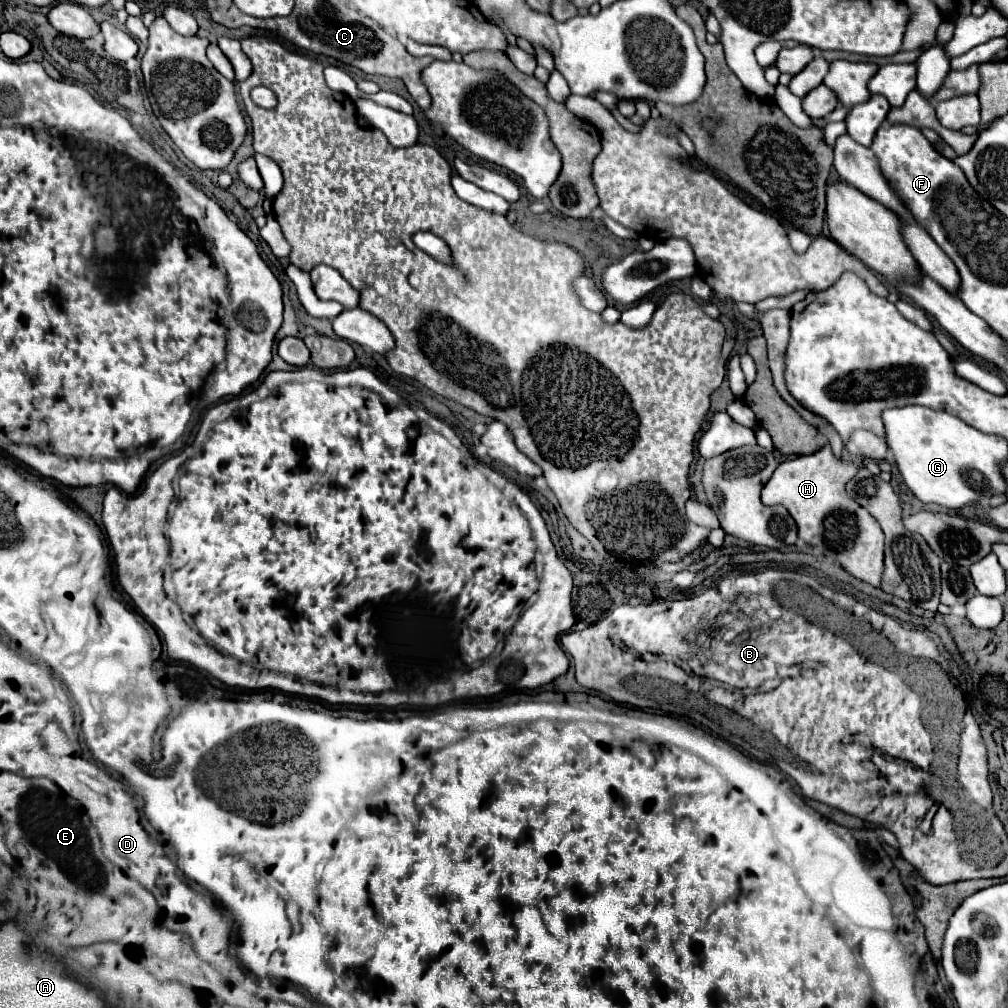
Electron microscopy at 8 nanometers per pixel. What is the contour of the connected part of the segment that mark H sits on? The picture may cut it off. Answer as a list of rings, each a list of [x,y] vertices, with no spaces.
[[[830,445],[814,455],[800,455],[778,465],[762,489],[764,505],[784,505],[798,525],[798,537],[820,547],[854,577],[880,587],[884,573],[884,533],[878,521],[846,493],[846,483],[858,473],[854,461],[836,459]]]

